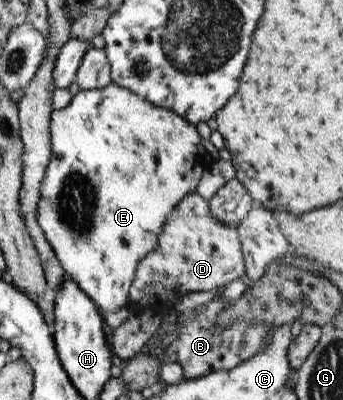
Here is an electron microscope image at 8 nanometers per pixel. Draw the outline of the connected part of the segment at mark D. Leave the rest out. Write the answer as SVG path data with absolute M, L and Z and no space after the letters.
M196 192L186 193L186 197L182 197L182 201L170 211L156 243L157 247L138 262L132 277L127 299L129 306L134 310L150 310L153 314L162 316L169 313L177 305L180 297L187 292L214 290L232 279L245 275L236 226L227 226L216 220L210 214L207 200Z

